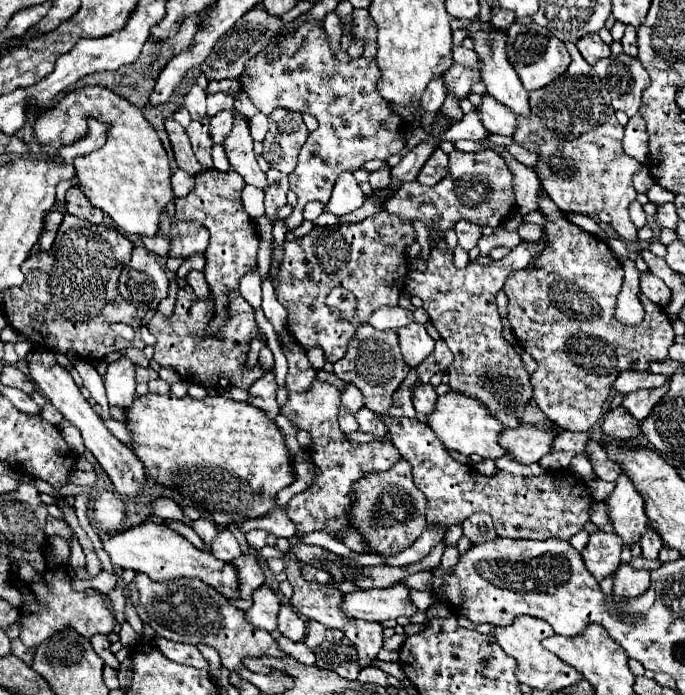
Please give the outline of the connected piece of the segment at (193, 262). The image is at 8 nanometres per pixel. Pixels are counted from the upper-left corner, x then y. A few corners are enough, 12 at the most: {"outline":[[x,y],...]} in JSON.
{"outline":[[191,255],[179,267],[177,277],[185,277],[189,271],[203,271],[205,257]]}

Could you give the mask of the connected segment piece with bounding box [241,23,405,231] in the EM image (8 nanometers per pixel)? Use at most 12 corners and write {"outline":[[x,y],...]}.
{"outline":[[323,27],[253,57],[241,83],[266,116],[319,127],[289,175],[301,225],[343,171],[405,145],[375,59],[331,51]]}

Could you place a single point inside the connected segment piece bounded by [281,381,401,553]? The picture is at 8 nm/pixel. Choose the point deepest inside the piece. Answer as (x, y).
(341, 463)

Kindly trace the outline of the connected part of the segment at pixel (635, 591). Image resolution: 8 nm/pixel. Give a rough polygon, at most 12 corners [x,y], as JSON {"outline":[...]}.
{"outline":[[627,563],[615,573],[613,593],[637,599],[649,589],[649,571]]}

